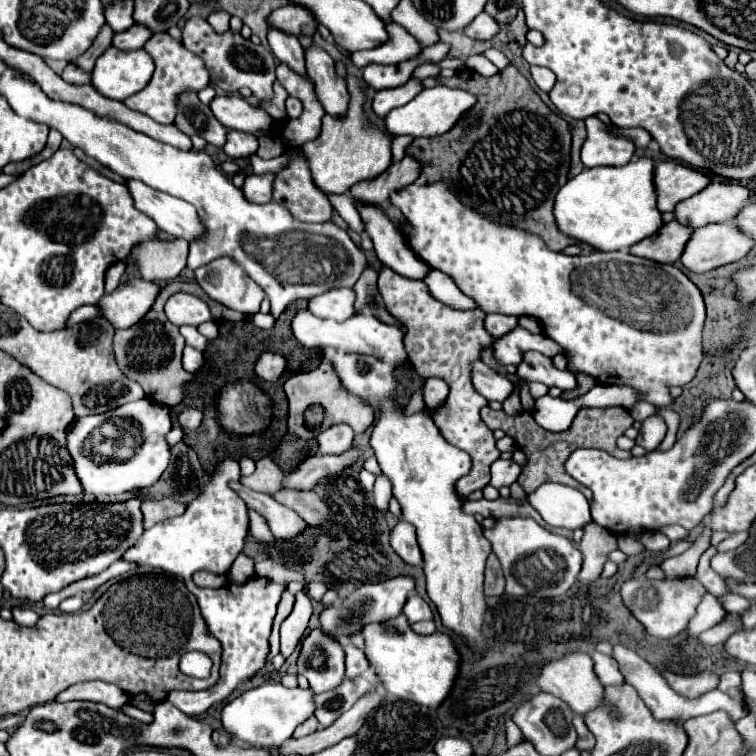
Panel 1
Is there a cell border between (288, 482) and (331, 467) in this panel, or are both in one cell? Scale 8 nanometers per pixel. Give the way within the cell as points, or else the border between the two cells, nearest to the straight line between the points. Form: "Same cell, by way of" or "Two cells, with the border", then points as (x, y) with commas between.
Same cell, by way of (325, 460)

